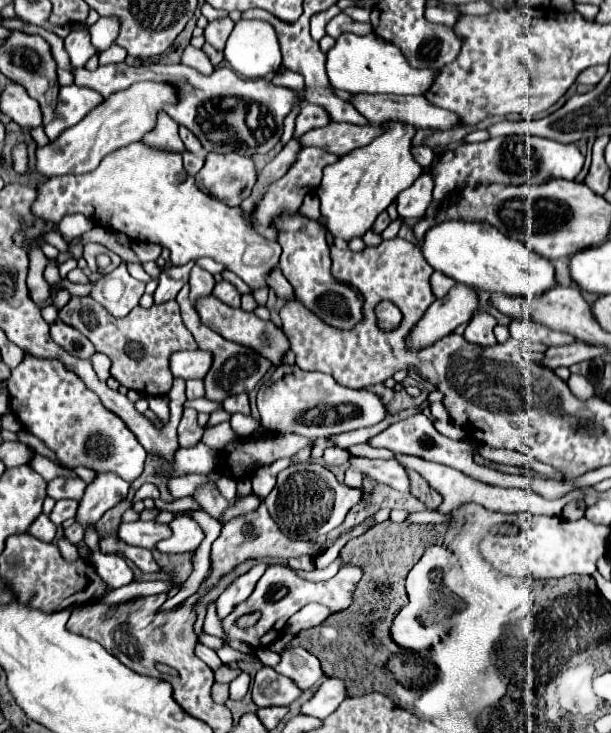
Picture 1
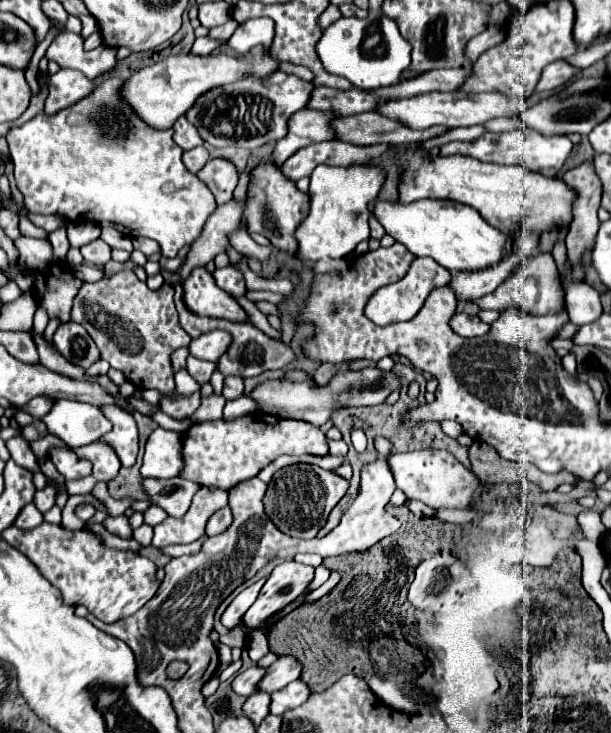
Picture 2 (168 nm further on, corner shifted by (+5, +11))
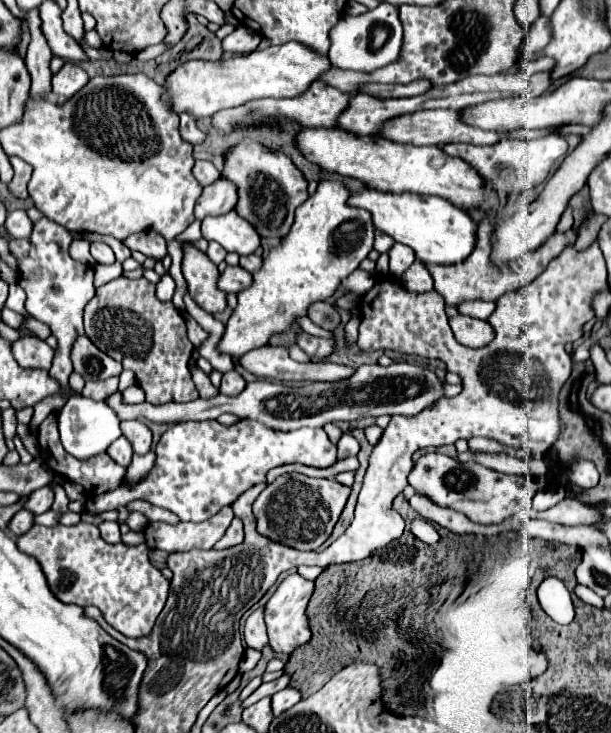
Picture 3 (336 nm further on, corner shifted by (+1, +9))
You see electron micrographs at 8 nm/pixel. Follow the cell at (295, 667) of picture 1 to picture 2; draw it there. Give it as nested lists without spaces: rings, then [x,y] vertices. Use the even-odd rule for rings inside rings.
[[[278,656],[278,660],[268,668],[264,680],[260,682],[260,690],[264,692],[276,692],[290,684],[292,680],[298,680],[302,674],[302,664],[294,656]]]

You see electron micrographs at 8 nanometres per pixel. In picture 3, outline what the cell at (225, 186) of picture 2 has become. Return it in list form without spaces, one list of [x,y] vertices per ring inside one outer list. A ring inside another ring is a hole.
[[[220,178],[218,182],[204,188],[202,196],[198,198],[196,210],[194,210],[196,218],[204,220],[206,216],[222,216],[236,206],[236,200],[238,200],[236,186]]]

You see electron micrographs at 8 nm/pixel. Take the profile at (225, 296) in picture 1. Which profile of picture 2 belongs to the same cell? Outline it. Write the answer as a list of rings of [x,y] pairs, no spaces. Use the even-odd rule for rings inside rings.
[[[226,266],[226,268],[216,270],[212,276],[214,276],[216,284],[218,284],[218,286],[220,286],[224,292],[232,294],[234,298],[240,298],[240,296],[244,296],[244,294],[246,294],[244,278],[242,278],[242,274],[240,274],[236,268]]]

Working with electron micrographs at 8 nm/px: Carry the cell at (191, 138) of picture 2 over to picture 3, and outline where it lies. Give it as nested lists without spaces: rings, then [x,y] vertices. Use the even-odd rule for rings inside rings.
[[[180,114],[180,136],[192,144],[204,142],[204,132],[196,126],[196,120],[190,114]]]

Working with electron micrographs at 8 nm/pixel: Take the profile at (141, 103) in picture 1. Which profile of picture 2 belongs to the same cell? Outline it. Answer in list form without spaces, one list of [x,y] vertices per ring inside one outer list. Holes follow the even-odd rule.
[[[254,48],[250,56],[242,58],[230,54],[212,54],[212,56],[178,54],[134,72],[128,80],[124,80],[120,96],[144,124],[148,124],[150,128],[164,130],[170,128],[176,118],[184,116],[186,108],[190,108],[190,104],[194,104],[194,100],[202,92],[216,88],[218,84],[228,84],[230,80],[238,80],[242,78],[242,74],[256,74],[258,78],[264,78],[276,70],[278,62],[270,56],[270,52],[264,52],[262,48]]]

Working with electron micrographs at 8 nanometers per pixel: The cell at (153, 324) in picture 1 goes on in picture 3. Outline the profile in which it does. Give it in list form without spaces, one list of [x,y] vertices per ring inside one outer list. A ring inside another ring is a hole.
[[[122,276],[100,286],[96,290],[96,296],[84,308],[84,328],[92,344],[96,344],[108,356],[118,354],[122,358],[122,366],[136,374],[138,386],[146,394],[146,402],[166,404],[166,402],[192,402],[198,398],[198,390],[190,374],[190,358],[194,352],[194,344],[188,340],[186,322],[172,302],[160,302],[156,298],[156,286],[146,278],[130,280]]]

